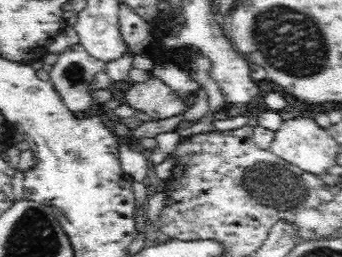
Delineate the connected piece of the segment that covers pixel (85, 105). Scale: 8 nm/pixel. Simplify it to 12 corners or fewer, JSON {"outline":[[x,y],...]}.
{"outline":[[75,43],[57,53],[49,80],[69,111],[93,108],[105,65]]}

